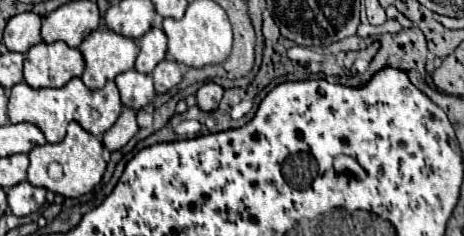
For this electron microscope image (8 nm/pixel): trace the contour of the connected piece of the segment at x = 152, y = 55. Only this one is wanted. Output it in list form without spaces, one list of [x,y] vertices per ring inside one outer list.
[[[152,26],[140,40],[140,54],[136,58],[136,70],[150,74],[154,66],[166,58],[166,44],[168,38],[164,38],[164,30],[160,26]]]

